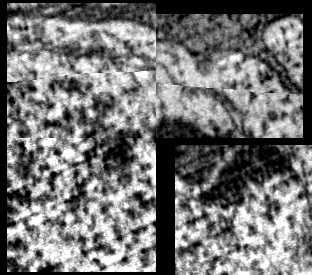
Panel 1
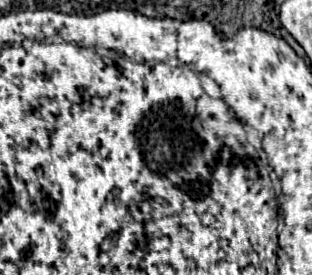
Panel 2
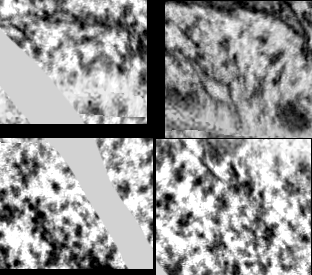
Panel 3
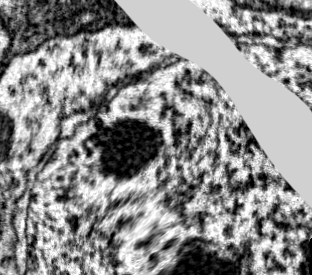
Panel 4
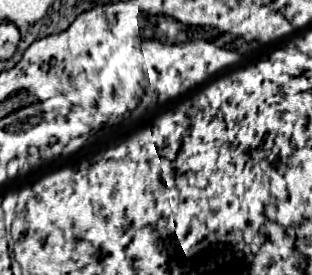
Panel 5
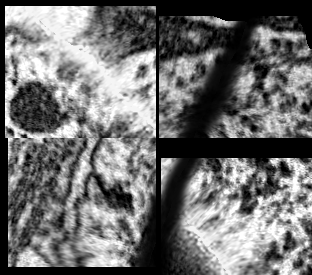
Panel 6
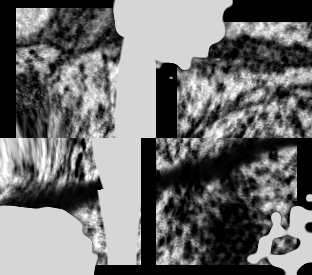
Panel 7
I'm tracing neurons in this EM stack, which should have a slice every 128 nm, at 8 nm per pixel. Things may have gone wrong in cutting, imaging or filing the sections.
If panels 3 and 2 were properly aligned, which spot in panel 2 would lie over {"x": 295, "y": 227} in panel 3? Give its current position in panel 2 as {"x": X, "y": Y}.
{"x": 249, "y": 233}

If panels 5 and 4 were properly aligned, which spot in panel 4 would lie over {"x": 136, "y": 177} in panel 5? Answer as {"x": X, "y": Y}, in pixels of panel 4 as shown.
{"x": 108, "y": 253}

